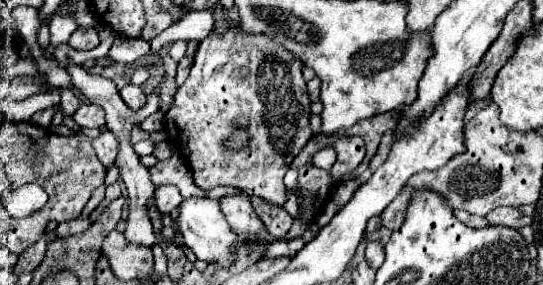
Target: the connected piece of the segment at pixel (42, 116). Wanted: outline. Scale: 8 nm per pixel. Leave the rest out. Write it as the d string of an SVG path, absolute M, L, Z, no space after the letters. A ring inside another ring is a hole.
M50 107L50 109L44 109L44 111L38 111L38 113L32 115L32 123L36 123L36 125L48 129L52 115L54 115L54 109L52 109L52 107Z

